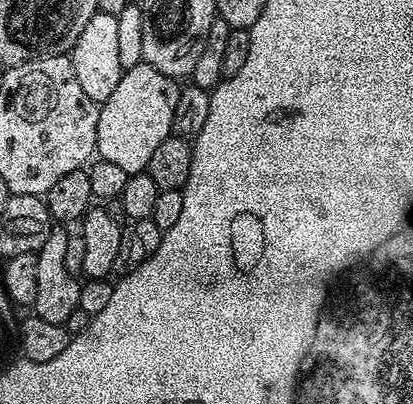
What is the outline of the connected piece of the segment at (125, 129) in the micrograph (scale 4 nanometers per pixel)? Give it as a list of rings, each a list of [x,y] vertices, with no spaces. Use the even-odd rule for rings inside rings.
[[[141,63],[126,69],[113,94],[99,105],[95,151],[98,159],[114,162],[129,174],[146,172],[157,146],[172,135],[173,110],[177,110],[180,85],[153,66]]]

